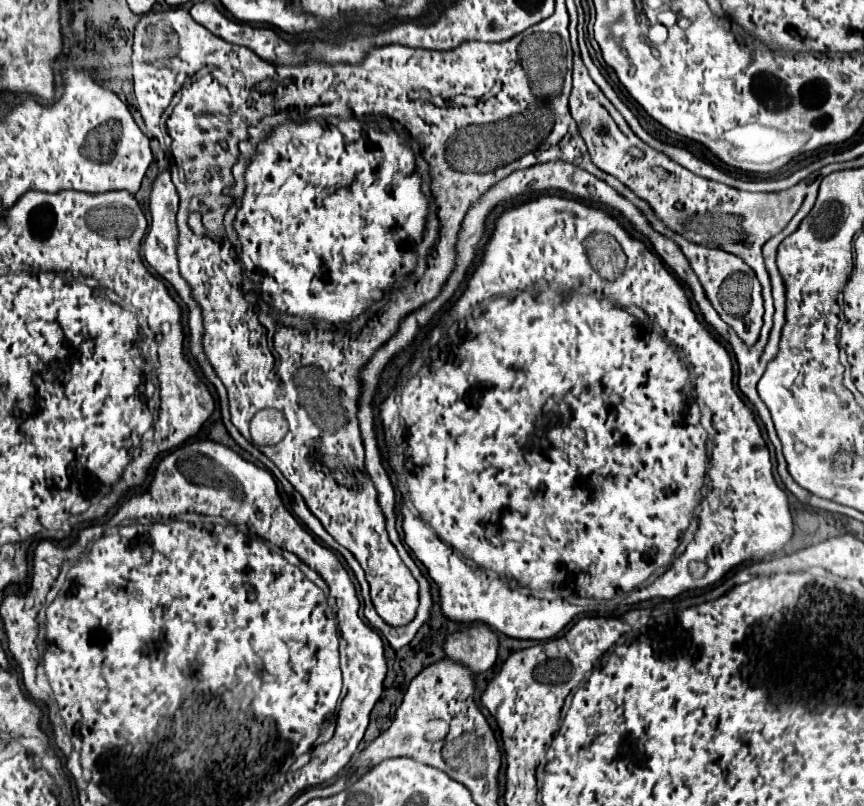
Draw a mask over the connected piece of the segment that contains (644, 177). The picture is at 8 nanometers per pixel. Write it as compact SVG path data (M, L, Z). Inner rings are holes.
M572 88L572 94L570 94L570 112L572 112L572 118L576 120L576 124L578 124L578 128L580 128L580 134L582 134L582 138L584 138L584 142L588 144L588 152L590 152L590 156L592 156L592 162L594 162L594 164L596 164L598 168L602 168L604 172L608 172L608 174L612 174L612 176L616 176L616 178L618 178L620 182L624 182L624 184L626 184L628 188L632 188L632 190L634 190L634 192L636 192L636 194L638 194L640 198L644 198L644 200L646 200L646 202L648 202L648 204L650 204L650 206L654 208L654 212L658 214L658 218L660 218L660 220L662 220L662 222L664 222L664 224L666 224L668 228L672 228L674 232L678 232L678 234L680 234L680 236L684 236L686 240L690 240L690 242L696 242L696 244L702 244L702 246L708 246L708 248L712 248L712 246L716 246L716 248L720 248L720 250L726 250L726 252L732 252L732 254L736 254L736 256L740 256L740 258L742 258L742 260L744 260L744 262L746 262L748 266L752 266L752 270L754 270L754 268L756 268L756 270L760 270L760 268L766 268L766 266L764 266L764 258L762 258L762 246L764 246L764 244L766 244L766 242L768 242L770 238L774 238L772 236L776 236L776 234L780 234L778 232L780 232L780 230L782 230L782 228L784 228L786 224L790 224L790 220L794 220L794 222L798 224L798 222L801 222L804 219L802 218L802 216L804 216L804 214L806 214L808 210L811 210L813 208L818 195L818 190L816 190L816 180L814 180L814 182L811 182L808 185L807 194L806 194L806 180L802 180L800 184L796 184L796 186L792 186L792 188L788 188L788 190L782 190L782 192L770 192L770 194L754 194L754 192L744 192L744 190L736 190L736 188L730 188L730 186L726 186L726 184L720 184L720 182L712 182L712 180L706 180L706 178L700 178L700 176L696 176L696 174L692 174L690 170L686 170L686 168L682 168L680 164L676 164L676 162L672 162L672 160L670 160L670 158L668 158L666 154L660 154L660 152L656 152L654 148L650 148L650 146L646 146L646 144L644 144L644 142L642 142L642 140L640 140L640 138L638 138L638 136L636 136L636 134L634 134L634 132L630 130L630 126L628 126L628 124L624 122L624 118L622 118L622 116L618 116L618 112L614 110L614 106L612 106L612 104L608 104L608 102L604 104L604 102L602 102L602 98L604 98L604 94L600 92L600 88ZM804 196L808 196L808 198L810 198L812 202L810 202L810 204L804 204L804 208L802 208L802 205L800 207L800 204L802 204L802 200L804 200Z

